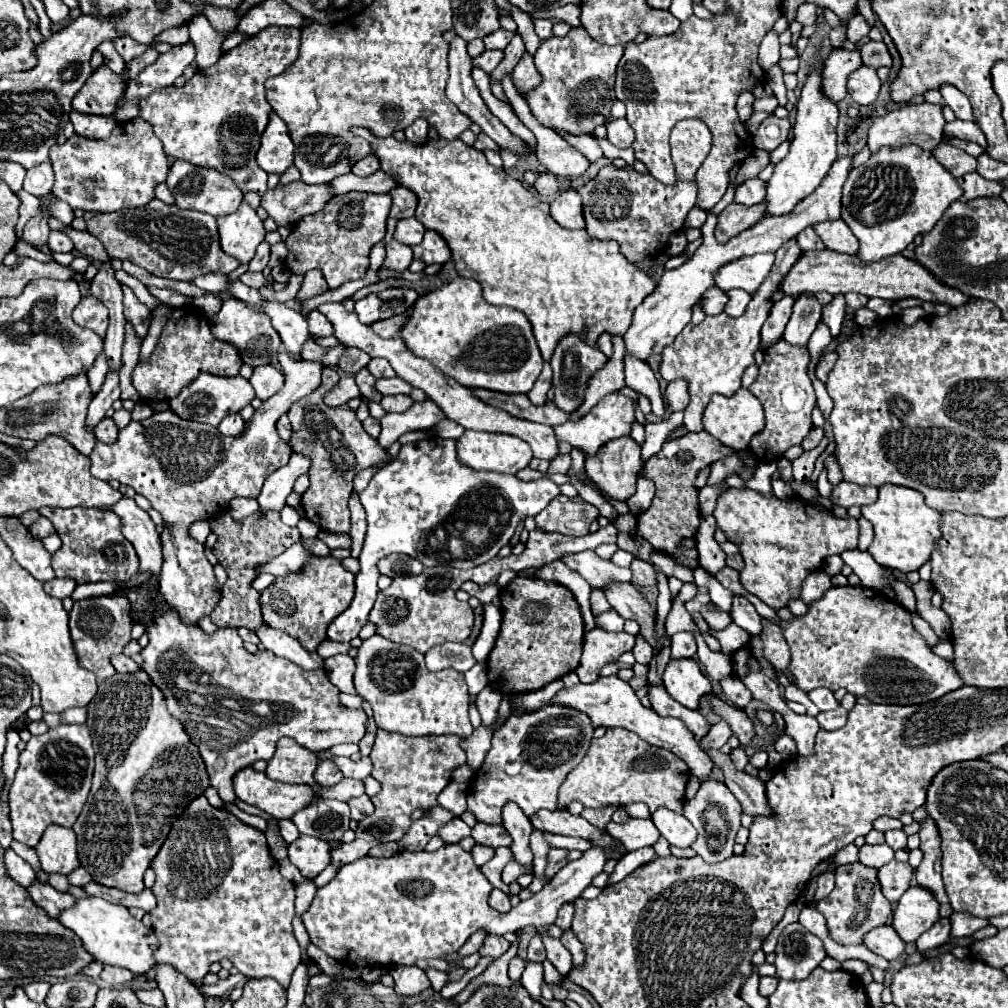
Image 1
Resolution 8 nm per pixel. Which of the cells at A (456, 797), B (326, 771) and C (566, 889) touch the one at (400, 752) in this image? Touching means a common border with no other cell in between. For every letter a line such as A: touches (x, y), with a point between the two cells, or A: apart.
A: touches (441, 791)
B: apart
C: touches (352, 861)

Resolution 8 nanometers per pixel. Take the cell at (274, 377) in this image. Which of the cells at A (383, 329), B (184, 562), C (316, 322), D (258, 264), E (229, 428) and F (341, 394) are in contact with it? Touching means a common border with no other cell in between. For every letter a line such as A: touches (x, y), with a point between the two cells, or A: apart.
A: apart
B: touches (277, 391)
C: apart
D: apart
E: apart
F: apart

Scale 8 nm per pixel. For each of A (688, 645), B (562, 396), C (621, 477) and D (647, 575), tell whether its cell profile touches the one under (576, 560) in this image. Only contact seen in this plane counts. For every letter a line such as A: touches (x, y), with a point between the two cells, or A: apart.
A: apart
B: apart
C: apart
D: touches (631, 574)

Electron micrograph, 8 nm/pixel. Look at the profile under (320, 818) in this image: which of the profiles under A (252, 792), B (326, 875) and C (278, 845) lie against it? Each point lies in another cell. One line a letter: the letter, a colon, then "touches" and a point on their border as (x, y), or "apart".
A: touches (304, 808)
B: apart
C: apart

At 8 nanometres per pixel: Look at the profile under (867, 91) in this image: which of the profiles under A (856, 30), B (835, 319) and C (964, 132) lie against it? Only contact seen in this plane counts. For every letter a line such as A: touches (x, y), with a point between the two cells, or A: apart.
A: apart
B: apart
C: apart

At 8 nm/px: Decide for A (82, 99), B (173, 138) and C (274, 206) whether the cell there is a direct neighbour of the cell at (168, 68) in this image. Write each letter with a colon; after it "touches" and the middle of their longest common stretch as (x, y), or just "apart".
A: touches (124, 89)
B: touches (156, 91)
C: apart

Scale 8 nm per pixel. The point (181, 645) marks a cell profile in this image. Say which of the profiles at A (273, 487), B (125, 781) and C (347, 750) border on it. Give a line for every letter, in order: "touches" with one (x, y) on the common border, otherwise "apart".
A: apart
B: touches (179, 722)
C: touches (337, 744)

